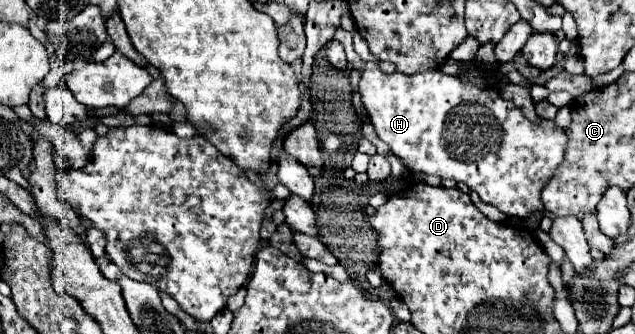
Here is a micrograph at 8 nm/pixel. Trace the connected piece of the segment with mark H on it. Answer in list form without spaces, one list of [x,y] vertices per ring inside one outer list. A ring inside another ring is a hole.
[[[353,31],[353,39],[355,51],[365,62],[363,77],[359,81],[359,93],[365,111],[375,125],[377,135],[411,173],[429,173],[463,181],[469,185],[469,189],[477,191],[485,203],[495,205],[507,217],[529,219],[537,211],[543,217],[545,209],[541,203],[541,189],[547,185],[565,157],[565,131],[561,131],[553,121],[529,121],[513,101],[501,99],[497,89],[481,89],[479,85],[471,85],[459,77],[445,75],[439,69],[417,75],[387,75],[379,69],[378,59],[371,55],[368,44],[363,37],[359,37],[357,31]]]

